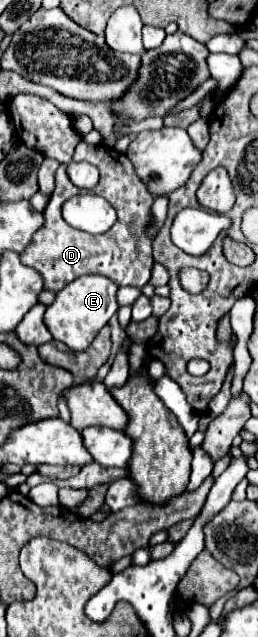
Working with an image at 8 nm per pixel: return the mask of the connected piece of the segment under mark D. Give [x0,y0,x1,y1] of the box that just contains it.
[21,141,155,291]

